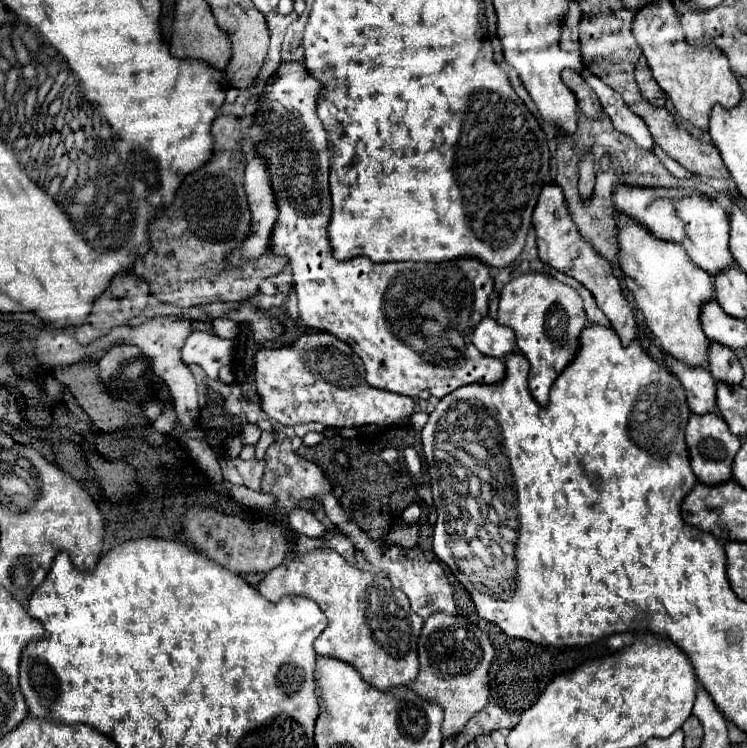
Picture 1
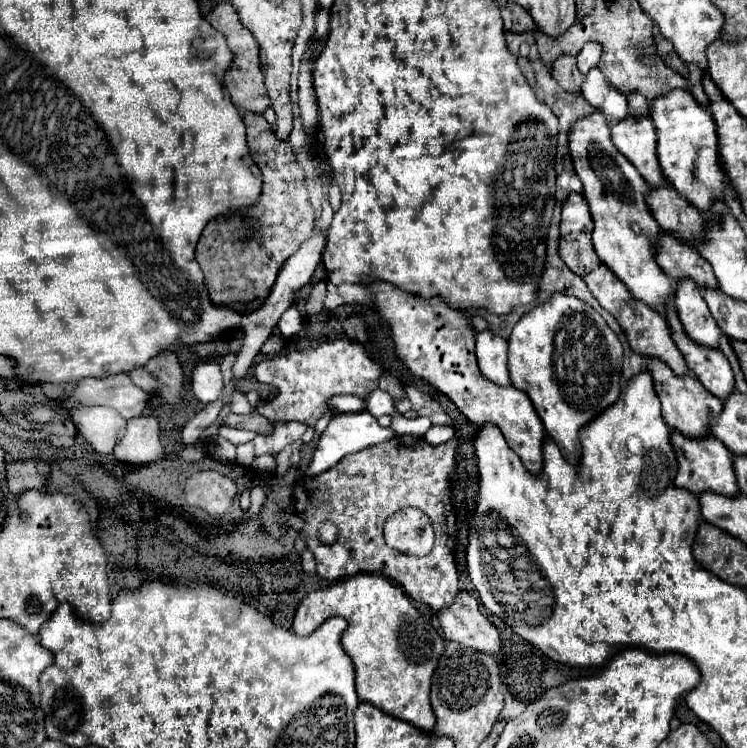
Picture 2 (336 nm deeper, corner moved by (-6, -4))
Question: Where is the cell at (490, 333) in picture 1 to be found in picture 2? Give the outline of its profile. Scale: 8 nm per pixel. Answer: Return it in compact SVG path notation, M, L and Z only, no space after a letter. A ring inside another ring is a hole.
M485 329L477 335L475 351L477 351L477 363L481 373L499 385L509 385L507 341Z

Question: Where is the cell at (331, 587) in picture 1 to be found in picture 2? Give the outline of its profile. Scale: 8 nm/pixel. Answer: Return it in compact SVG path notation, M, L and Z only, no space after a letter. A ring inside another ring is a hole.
M373 573L343 577L303 597L295 611L293 631L297 635L309 635L331 615L345 617L349 623L341 635L341 645L353 663L359 699L423 731L431 731L435 715L429 705L429 687L445 647L443 637L431 621L413 607L401 587Z

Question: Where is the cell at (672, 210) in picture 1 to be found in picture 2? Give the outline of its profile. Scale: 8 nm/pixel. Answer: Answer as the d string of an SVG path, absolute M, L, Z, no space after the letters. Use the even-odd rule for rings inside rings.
M631 113L631 119L613 123L611 139L615 147L635 165L651 189L671 187L671 181L663 175L657 157L657 133L651 119Z

